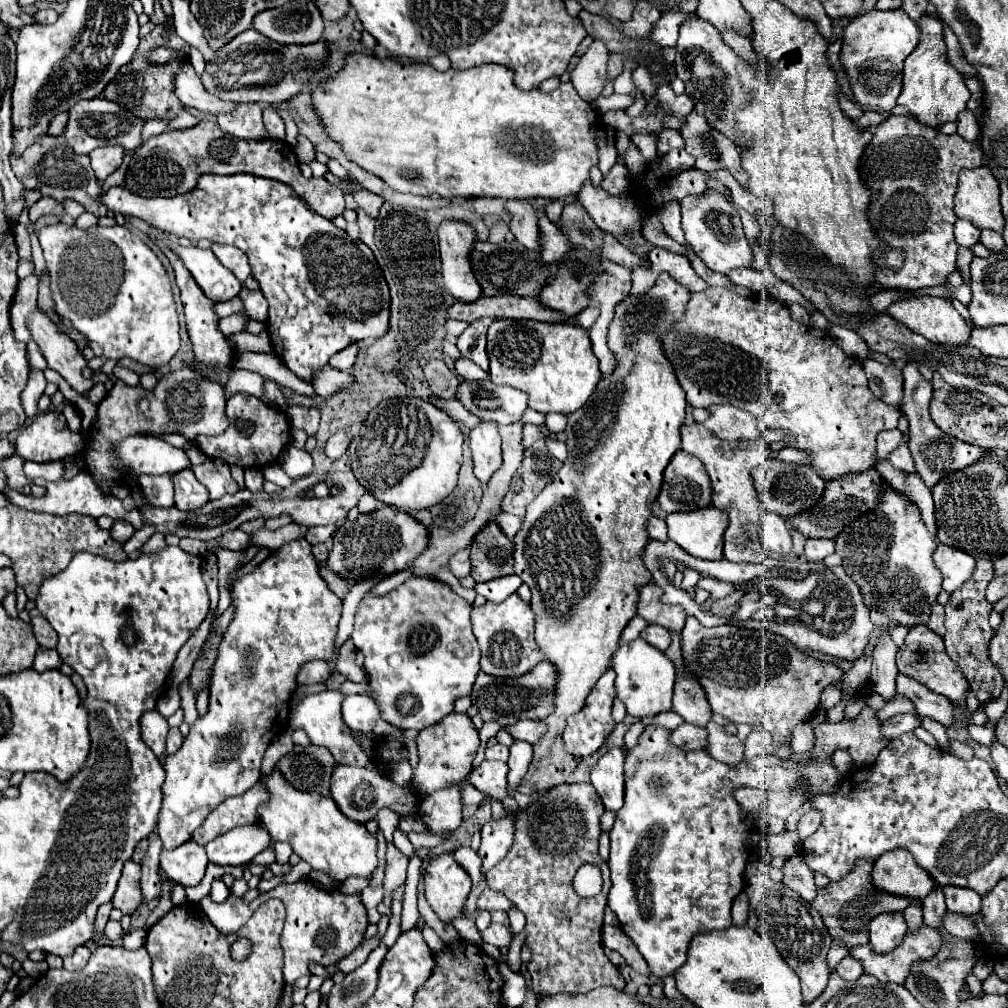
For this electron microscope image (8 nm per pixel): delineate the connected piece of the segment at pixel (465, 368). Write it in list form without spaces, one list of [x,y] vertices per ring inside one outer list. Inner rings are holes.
[[[457,359],[455,361],[455,373],[461,375],[465,381],[481,381],[481,379],[487,379],[487,373],[481,371],[477,365],[473,365],[473,361],[469,359]]]

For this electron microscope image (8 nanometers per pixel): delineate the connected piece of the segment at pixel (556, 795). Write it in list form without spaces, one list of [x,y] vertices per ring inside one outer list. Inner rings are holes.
[[[575,783],[575,785],[559,785],[549,791],[539,793],[539,801],[531,807],[523,809],[515,817],[515,841],[509,849],[507,857],[499,861],[493,869],[485,873],[487,887],[491,891],[503,893],[515,907],[525,915],[525,945],[531,949],[531,963],[527,965],[533,985],[531,989],[545,997],[553,993],[585,993],[597,989],[601,985],[613,985],[617,989],[625,987],[623,977],[617,967],[605,957],[601,947],[601,925],[603,925],[603,909],[607,903],[607,895],[611,889],[609,867],[597,853],[597,841],[601,835],[599,817],[605,811],[597,791],[591,783]],[[585,863],[593,863],[601,869],[603,889],[595,897],[579,897],[573,889],[573,877],[577,869]]]

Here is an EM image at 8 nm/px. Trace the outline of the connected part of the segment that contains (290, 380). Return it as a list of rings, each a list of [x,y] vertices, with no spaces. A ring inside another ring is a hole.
[[[241,353],[241,357],[237,357],[235,367],[259,373],[263,377],[269,377],[269,379],[277,381],[279,385],[283,385],[283,387],[299,393],[299,395],[315,397],[313,385],[299,379],[295,373],[291,373],[275,355],[269,355],[269,353]]]

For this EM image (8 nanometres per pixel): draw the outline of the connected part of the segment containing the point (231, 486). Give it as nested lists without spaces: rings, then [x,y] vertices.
[[[205,459],[201,465],[193,467],[193,473],[201,485],[207,487],[209,497],[217,499],[223,497],[225,493],[237,493],[239,485],[231,477],[229,465],[221,459]]]

